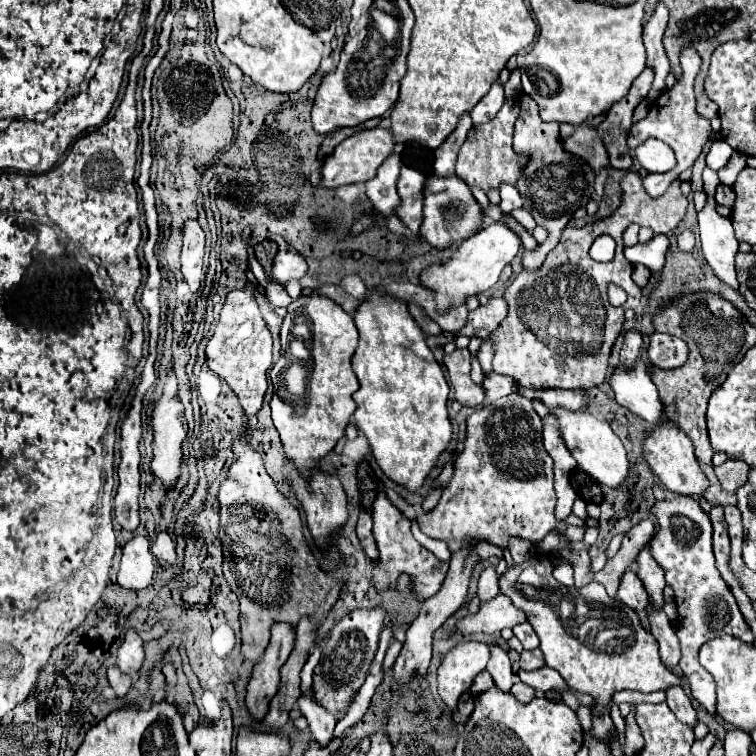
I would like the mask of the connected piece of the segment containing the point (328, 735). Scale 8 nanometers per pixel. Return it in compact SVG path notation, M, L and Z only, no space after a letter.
M311 693L307 697L299 697L299 707L301 707L301 713L307 717L309 721L309 729L311 729L311 735L315 737L315 741L325 747L331 743L333 739L333 729L335 729L335 717L331 713L325 713L325 709L321 709Z

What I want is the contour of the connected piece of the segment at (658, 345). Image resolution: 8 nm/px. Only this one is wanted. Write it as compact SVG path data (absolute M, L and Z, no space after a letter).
M653 333L649 343L649 359L659 369L677 369L681 367L689 357L689 347L683 339L665 335L665 333Z

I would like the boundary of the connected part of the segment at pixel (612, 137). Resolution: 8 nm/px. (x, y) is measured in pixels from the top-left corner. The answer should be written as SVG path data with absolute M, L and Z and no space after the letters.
M645 67L641 71L641 75L633 81L633 87L629 89L629 93L621 101L617 101L617 105L613 105L613 109L609 109L605 121L597 127L599 137L607 149L611 167L615 167L615 169L633 167L633 155L631 155L631 149L627 147L627 135L633 125L633 121L631 121L633 109L649 93L653 77L655 77L653 73L655 73L653 67Z

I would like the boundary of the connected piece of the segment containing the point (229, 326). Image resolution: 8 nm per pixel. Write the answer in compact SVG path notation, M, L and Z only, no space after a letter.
M253 285L231 291L221 309L219 325L213 337L209 339L205 353L211 371L231 385L233 393L239 397L239 403L247 415L253 415L261 409L267 391L267 371L273 367L271 345L273 339L253 297Z

